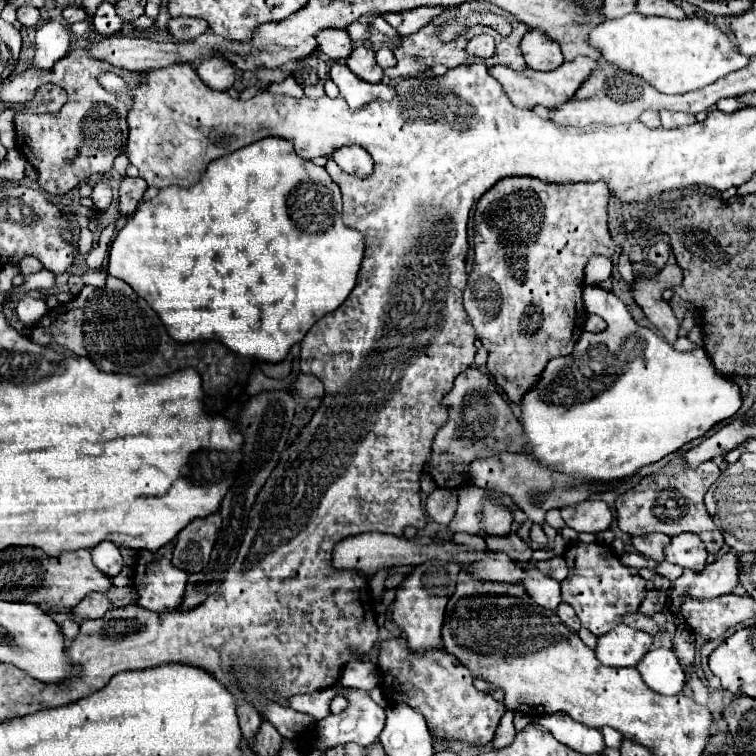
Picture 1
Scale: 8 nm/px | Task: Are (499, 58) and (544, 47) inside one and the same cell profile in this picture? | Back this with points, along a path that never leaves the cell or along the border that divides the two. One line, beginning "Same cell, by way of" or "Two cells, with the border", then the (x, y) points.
Two cells, with the border (527, 67), (522, 51), (520, 50), (520, 42), (522, 42), (522, 38), (529, 32), (529, 30)

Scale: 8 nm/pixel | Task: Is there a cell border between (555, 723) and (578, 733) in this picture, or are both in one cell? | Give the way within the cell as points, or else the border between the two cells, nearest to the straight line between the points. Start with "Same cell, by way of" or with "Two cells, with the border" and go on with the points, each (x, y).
Same cell, by way of (567, 735)

